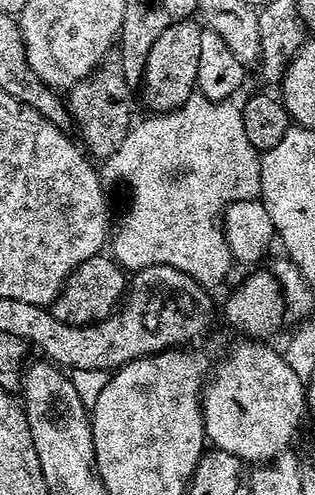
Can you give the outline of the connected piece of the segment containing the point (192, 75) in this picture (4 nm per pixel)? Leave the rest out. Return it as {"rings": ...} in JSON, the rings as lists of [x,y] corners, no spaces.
{"rings":[[[196,19],[180,20],[175,26],[163,30],[155,40],[145,63],[143,89],[145,100],[152,111],[157,114],[172,113],[183,106],[197,86],[199,74],[199,38],[203,31],[202,25]]]}

